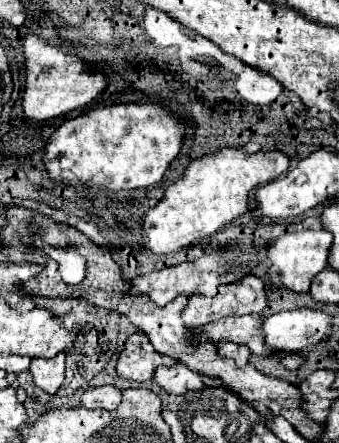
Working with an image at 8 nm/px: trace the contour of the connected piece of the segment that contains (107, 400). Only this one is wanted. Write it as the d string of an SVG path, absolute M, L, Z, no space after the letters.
M98 386L98 388L84 392L84 396L82 396L84 408L116 410L120 402L122 402L122 390L116 386Z

